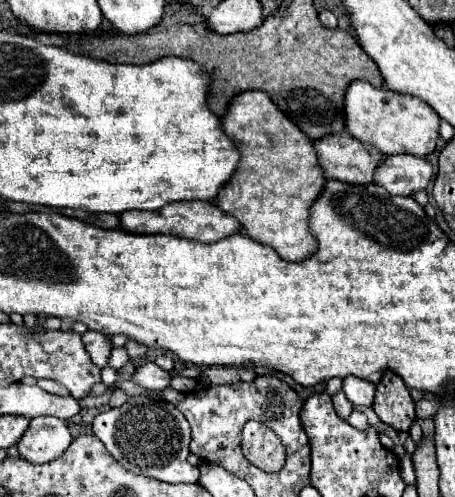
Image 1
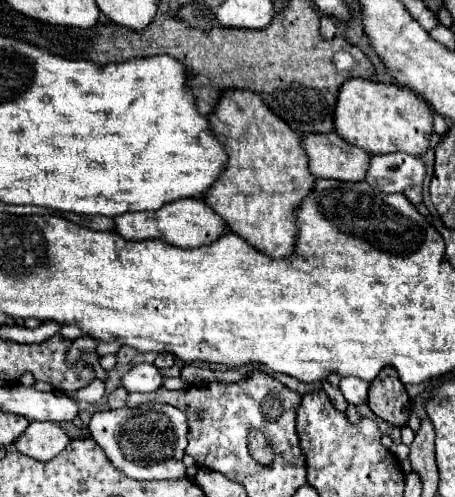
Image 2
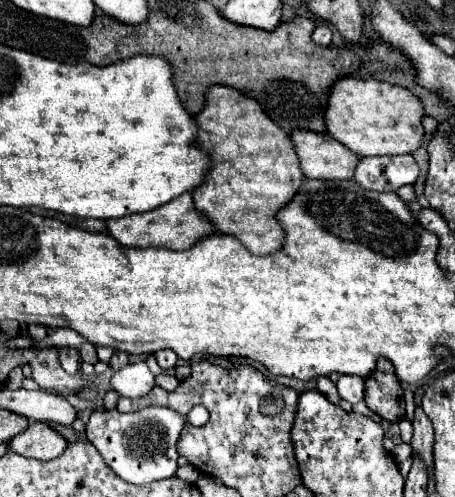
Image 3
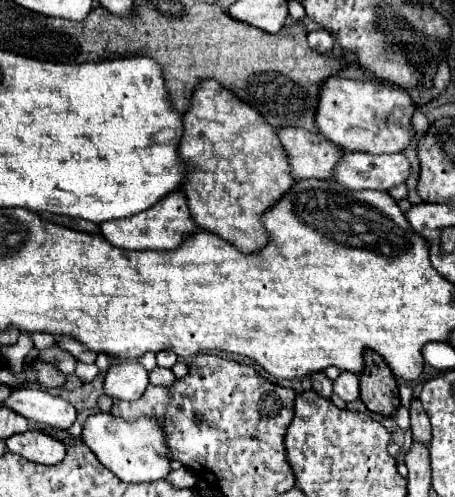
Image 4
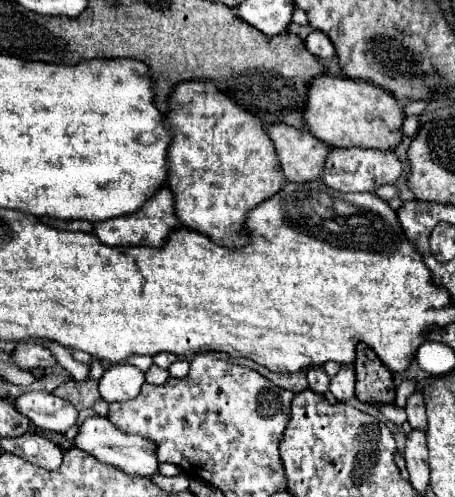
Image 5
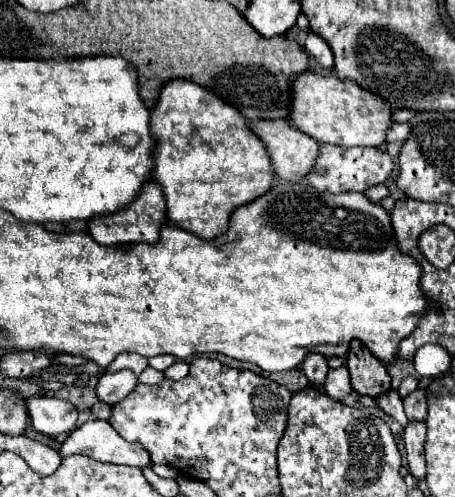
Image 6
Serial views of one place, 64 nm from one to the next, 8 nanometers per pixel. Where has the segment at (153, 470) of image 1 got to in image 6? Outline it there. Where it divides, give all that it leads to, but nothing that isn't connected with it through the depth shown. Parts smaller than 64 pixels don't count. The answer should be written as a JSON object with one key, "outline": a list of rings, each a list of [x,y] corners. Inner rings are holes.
{"outline":[[[88,420],[76,428],[60,446],[60,456],[84,454],[96,462],[124,464],[144,468],[150,466],[150,456],[140,444],[126,442],[108,420]]]}

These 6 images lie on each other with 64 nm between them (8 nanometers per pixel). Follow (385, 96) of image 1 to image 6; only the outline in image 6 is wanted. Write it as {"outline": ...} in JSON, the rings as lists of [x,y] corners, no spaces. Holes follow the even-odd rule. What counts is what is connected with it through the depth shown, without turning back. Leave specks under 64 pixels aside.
{"outline":[[[300,72],[292,76],[290,100],[292,116],[288,124],[300,128],[304,134],[318,142],[336,146],[380,146],[386,142],[386,128],[392,124],[390,106],[376,94],[356,86],[352,80],[338,80],[336,76],[320,76],[312,72]]]}

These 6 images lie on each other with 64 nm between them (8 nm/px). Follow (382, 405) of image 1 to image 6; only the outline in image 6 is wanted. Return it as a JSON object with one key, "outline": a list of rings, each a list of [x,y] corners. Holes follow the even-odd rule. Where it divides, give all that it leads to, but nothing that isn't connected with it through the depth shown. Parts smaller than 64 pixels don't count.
{"outline":[[[360,340],[350,342],[346,368],[350,372],[352,388],[358,394],[368,394],[376,398],[390,390],[390,376],[386,372],[386,366],[374,354],[370,354],[370,350],[360,344]]]}

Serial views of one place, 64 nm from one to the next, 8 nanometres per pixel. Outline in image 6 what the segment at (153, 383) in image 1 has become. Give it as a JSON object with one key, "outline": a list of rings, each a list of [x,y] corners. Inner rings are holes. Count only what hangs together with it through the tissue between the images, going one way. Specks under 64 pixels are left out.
{"outline":[[[128,370],[114,372],[114,374],[102,374],[96,386],[96,396],[100,402],[114,406],[116,402],[124,400],[136,384],[138,384],[138,378]]]}

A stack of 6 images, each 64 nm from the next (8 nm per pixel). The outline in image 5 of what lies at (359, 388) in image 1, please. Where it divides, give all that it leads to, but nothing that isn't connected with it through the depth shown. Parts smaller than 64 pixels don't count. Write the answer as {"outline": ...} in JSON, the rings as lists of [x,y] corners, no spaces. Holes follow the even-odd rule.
{"outline":[[[340,368],[340,372],[330,380],[330,392],[336,396],[336,400],[346,402],[354,396],[354,368]]]}

